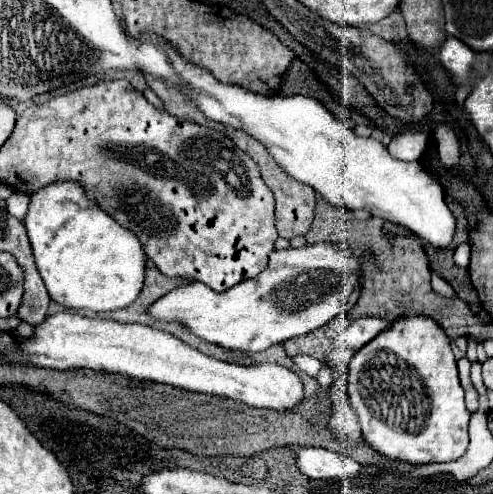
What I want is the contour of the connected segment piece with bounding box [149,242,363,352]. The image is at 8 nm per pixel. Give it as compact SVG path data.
M313 242L301 248L273 250L269 254L269 266L259 276L251 280L243 280L225 292L215 292L209 286L199 284L199 282L191 282L187 286L175 288L157 300L149 308L149 314L161 320L181 322L199 338L219 344L223 348L243 350L243 352L261 352L273 344L309 334L325 326L331 318L347 312L349 308L355 306L361 294L361 286L363 286L363 272L351 246L345 246L339 242Z

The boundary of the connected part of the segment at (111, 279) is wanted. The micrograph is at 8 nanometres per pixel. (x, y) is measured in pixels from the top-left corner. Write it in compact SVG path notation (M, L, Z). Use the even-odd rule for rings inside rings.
M53 182L51 186L41 188L39 192L31 194L29 210L25 214L25 228L29 242L33 246L35 262L39 274L43 276L49 296L71 310L93 310L93 312L109 312L117 308L129 306L143 288L145 278L145 254L139 246L135 234L127 234L123 226L119 226L109 214L103 214L85 194L83 186L75 182Z

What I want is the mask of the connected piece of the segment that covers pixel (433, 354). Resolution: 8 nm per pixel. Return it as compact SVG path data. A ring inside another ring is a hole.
M429 318L395 320L387 334L379 334L355 354L347 378L363 438L387 460L451 462L467 450L471 414L465 408L455 356L443 328Z

